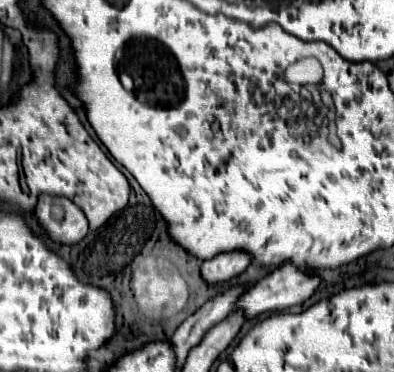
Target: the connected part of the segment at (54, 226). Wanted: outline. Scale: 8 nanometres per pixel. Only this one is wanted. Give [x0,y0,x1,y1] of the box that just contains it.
[36,193,88,243]

